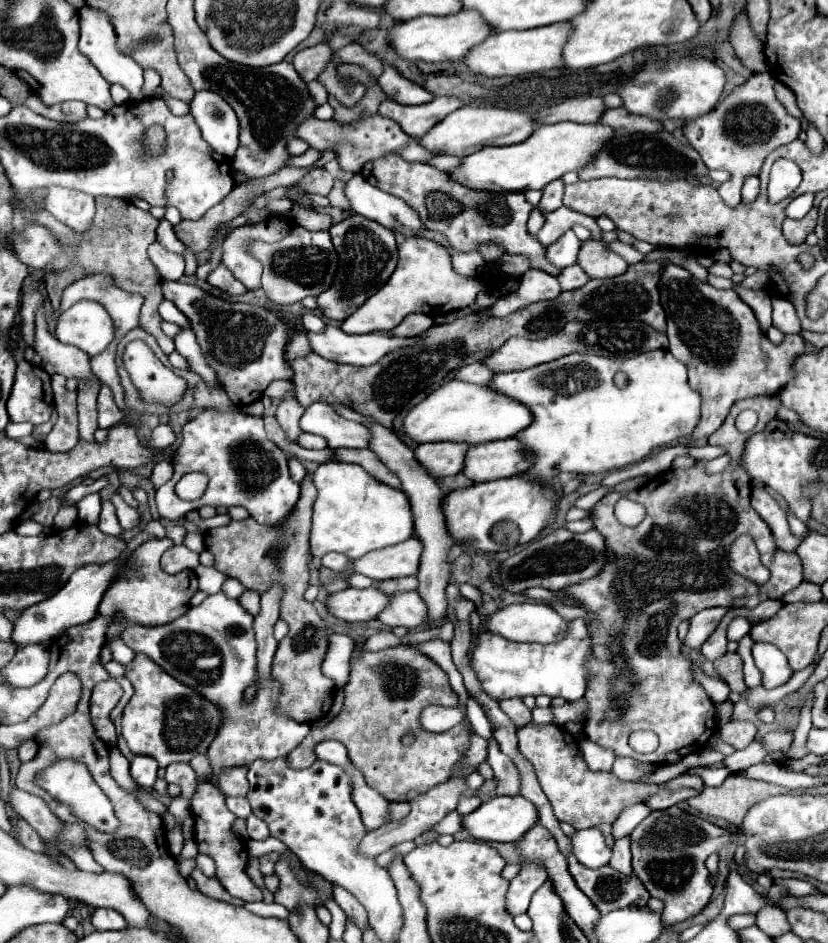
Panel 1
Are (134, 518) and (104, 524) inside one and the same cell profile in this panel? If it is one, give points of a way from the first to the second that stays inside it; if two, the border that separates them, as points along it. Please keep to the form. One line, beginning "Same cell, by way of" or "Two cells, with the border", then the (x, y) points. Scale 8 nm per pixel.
Two cells, with the border (110, 501), (113, 503), (114, 511), (116, 511), (119, 524), (123, 527), (125, 535)

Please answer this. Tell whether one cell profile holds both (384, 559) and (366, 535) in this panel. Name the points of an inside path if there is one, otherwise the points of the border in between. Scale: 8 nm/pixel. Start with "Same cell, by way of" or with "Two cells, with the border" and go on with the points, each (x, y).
Two cells, with the border (321, 559), (329, 552), (338, 552), (343, 553), (351, 560), (358, 560), (369, 552), (395, 546), (395, 544), (400, 544), (414, 536)

